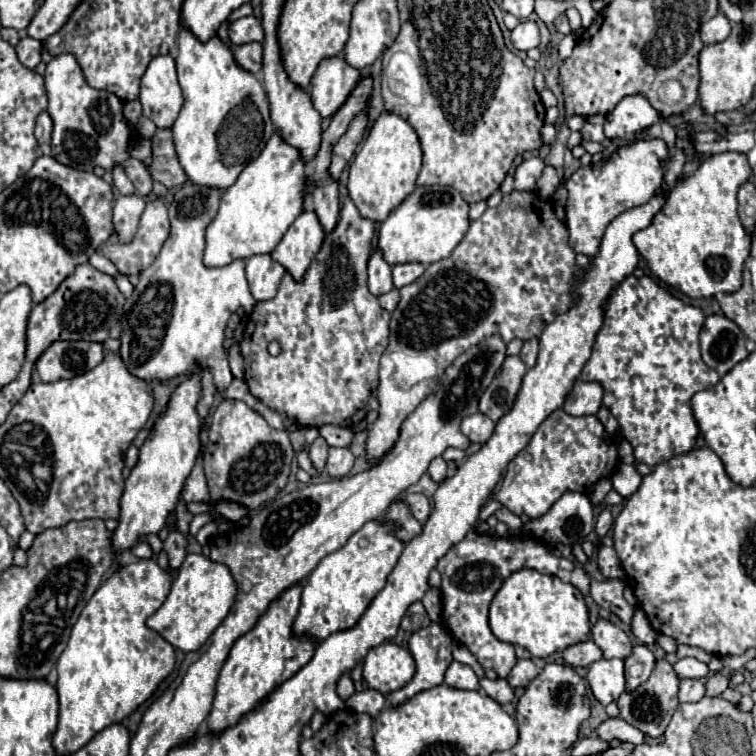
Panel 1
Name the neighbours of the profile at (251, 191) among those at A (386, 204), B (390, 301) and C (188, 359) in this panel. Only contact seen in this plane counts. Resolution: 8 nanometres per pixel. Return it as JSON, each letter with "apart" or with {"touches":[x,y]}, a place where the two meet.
{"A":"apart","B":"apart","C":{"touches":[205,241]}}

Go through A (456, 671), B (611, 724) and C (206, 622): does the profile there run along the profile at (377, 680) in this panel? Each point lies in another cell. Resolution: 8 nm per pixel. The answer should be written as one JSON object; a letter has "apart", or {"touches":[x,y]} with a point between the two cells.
{"A":"apart","B":"apart","C":"apart"}

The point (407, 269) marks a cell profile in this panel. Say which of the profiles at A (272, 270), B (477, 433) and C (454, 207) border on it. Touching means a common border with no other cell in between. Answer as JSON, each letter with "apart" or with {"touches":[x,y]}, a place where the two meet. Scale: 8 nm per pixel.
{"A":"apart","B":"apart","C":{"touches":[410,261]}}

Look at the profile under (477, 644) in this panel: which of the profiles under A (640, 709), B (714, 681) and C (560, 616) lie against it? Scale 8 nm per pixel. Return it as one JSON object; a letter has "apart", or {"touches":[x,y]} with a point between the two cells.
{"A":"apart","B":"apart","C":{"touches":[496,593]}}

